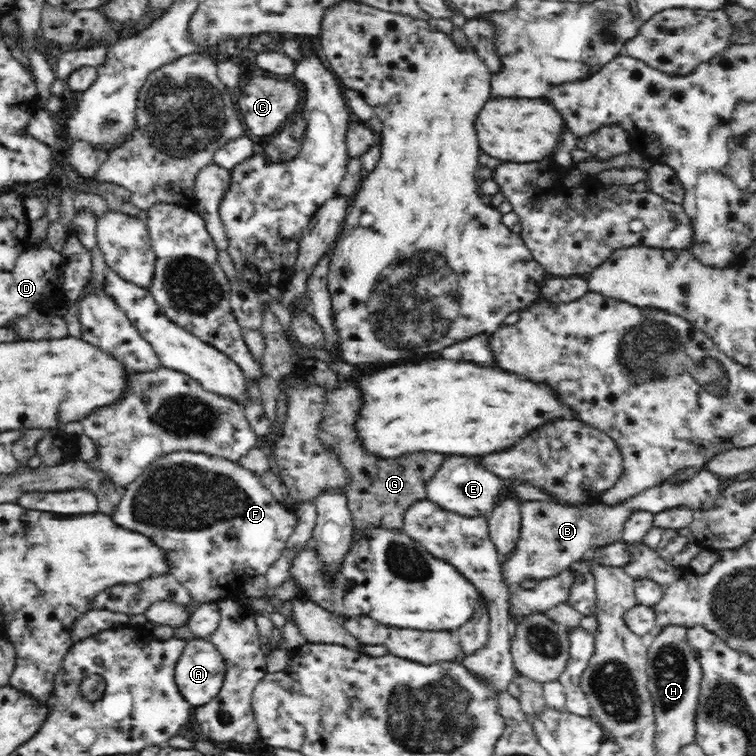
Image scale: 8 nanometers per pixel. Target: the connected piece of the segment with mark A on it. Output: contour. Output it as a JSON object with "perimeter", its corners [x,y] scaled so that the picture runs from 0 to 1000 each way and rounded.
{"perimeter":[[[274,845],[245,847],[238,868],[229,881],[231,903],[238,918],[257,937],[262,937],[280,929],[291,915],[299,882],[290,860]]]}

